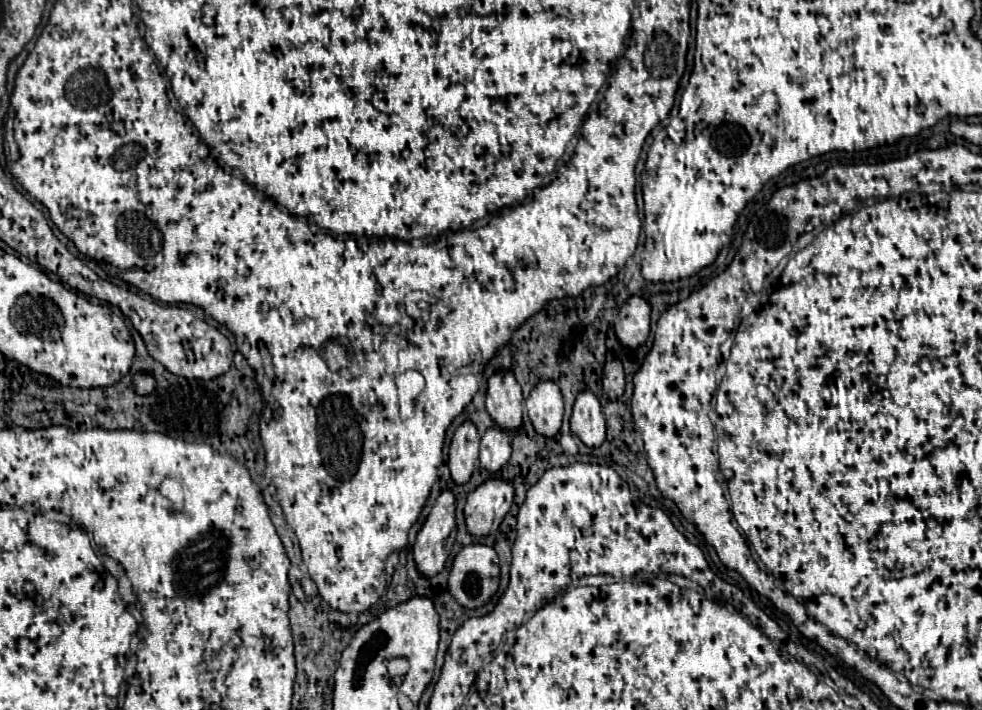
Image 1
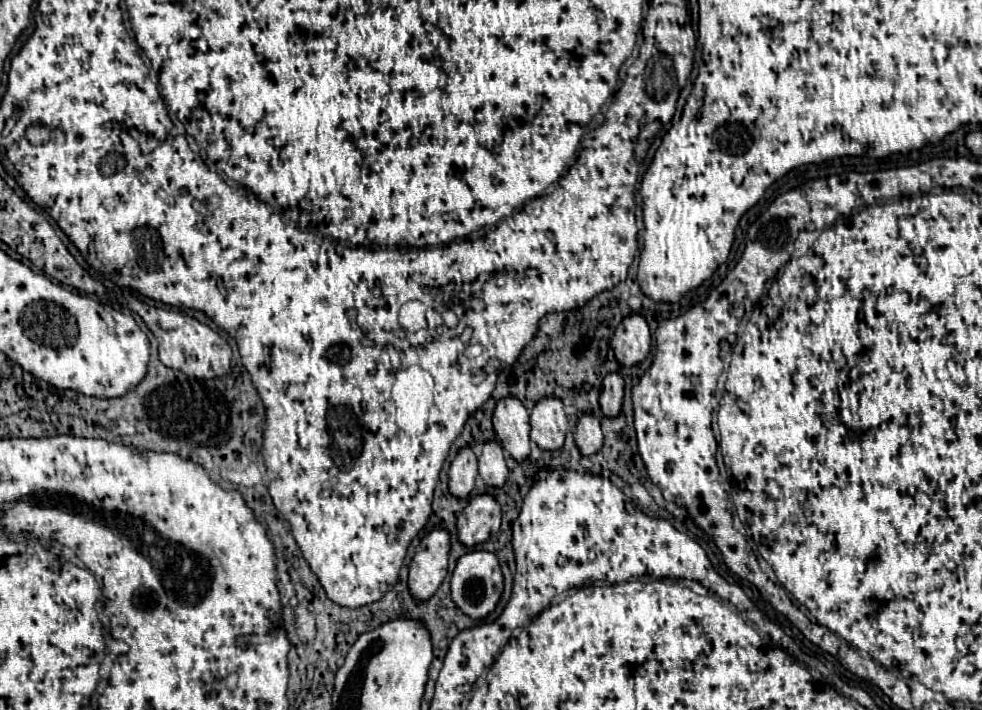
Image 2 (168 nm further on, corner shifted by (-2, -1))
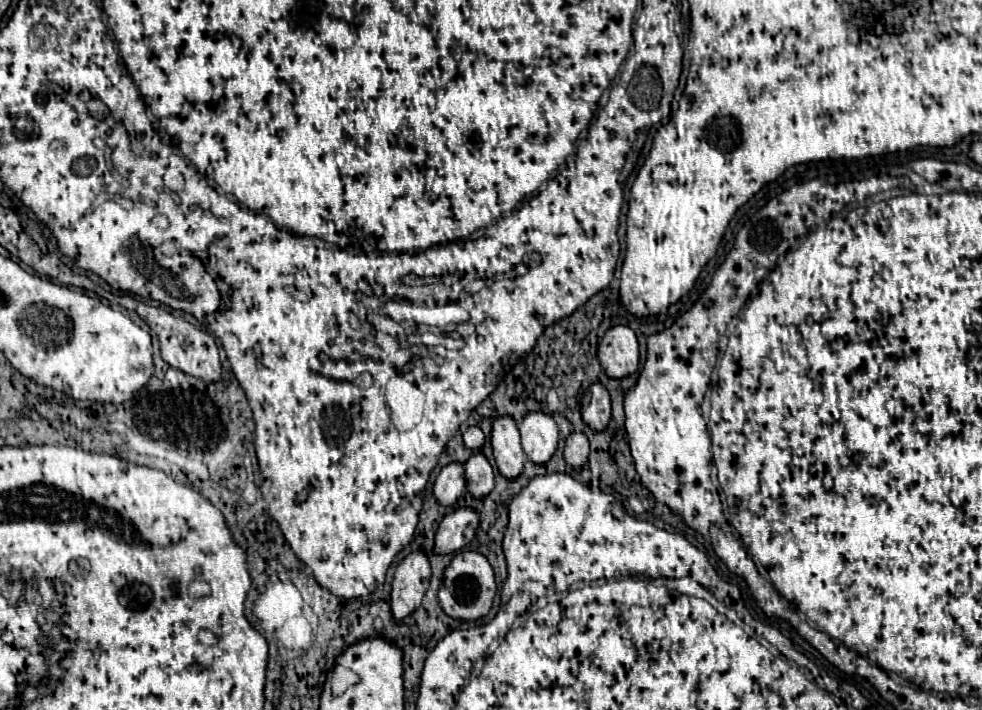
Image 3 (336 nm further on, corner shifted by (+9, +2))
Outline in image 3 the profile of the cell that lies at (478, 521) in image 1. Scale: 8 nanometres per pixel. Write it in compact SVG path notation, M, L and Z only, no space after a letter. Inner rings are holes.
M456 508L446 514L436 532L436 554L452 554L472 542L480 526L480 514L474 508Z

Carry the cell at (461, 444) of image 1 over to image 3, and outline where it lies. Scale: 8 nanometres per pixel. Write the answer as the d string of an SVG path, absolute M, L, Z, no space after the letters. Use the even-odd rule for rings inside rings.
M452 462L440 470L434 482L434 496L442 506L450 506L456 504L464 486L466 486L464 466L460 462Z

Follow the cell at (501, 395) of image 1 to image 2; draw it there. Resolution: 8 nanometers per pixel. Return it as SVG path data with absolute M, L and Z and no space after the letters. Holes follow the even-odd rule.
M501 399L493 413L493 427L497 441L511 453L515 461L523 461L529 455L529 413L519 399Z

